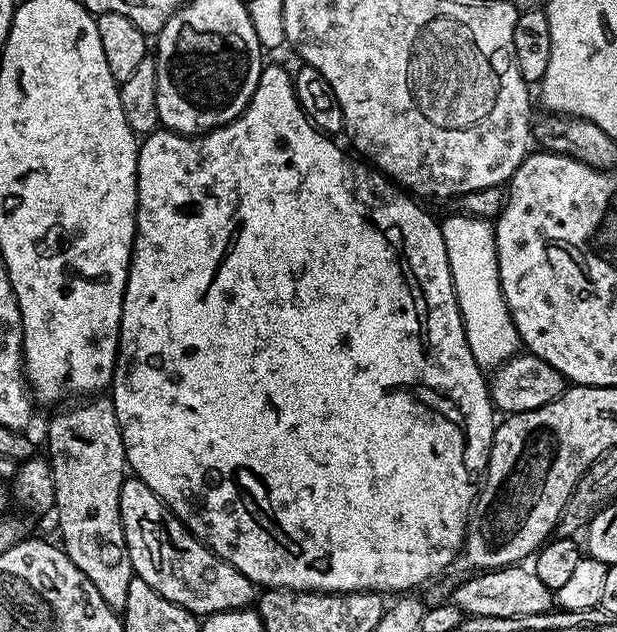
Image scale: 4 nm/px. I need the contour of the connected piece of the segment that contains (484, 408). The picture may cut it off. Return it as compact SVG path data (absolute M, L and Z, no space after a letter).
M266 63L266 64L265 64L265 65L264 65L264 67L262 67L262 69L261 69L261 77L260 77L260 78L259 78L259 82L258 82L258 83L257 83L257 89L256 89L256 90L255 90L255 94L254 94L254 95L253 95L253 97L252 97L252 98L251 98L251 102L250 102L250 103L249 103L249 104L248 104L248 105L247 105L247 106L246 106L246 108L245 108L245 109L244 109L244 110L243 110L243 114L242 114L242 115L241 115L241 116L236 116L236 117L235 117L235 118L234 118L234 119L233 119L233 120L232 120L232 121L231 121L231 122L230 122L230 124L225 124L225 125L223 125L223 126L222 126L222 128L212 128L212 129L211 129L211 130L210 130L210 131L209 131L209 132L202 132L202 133L201 133L201 135L199 135L199 136L183 136L183 135L181 135L181 133L179 133L179 132L171 132L171 131L168 131L168 130L158 130L158 131L156 131L156 132L151 132L151 133L148 133L148 135L146 135L146 136L145 136L145 137L144 137L144 139L142 139L142 140L141 140L141 141L140 141L140 144L139 144L139 147L138 147L138 150L137 150L137 214L136 214L136 217L137 217L137 232L136 232L136 234L135 234L135 235L133 235L133 246L132 246L132 249L131 249L131 251L130 251L130 254L129 254L129 277L128 277L128 278L127 278L127 282L126 282L126 283L125 283L125 297L124 297L124 298L123 298L123 306L122 306L122 307L121 307L121 335L120 335L120 337L119 337L119 347L118 347L118 350L117 350L117 367L116 367L116 368L114 368L114 369L113 369L113 382L112 382L112 385L111 385L111 399L112 399L112 402L113 402L113 405L114 405L114 406L115 406L115 418L119 418L119 430L120 430L120 431L121 431L121 437L122 437L122 438L123 438L123 446L124 446L124 447L125 447L125 463L126 463L126 465L127 465L127 468L128 468L128 471L129 471L129 472L130 472L130 473L132 473L132 475L133 475L133 476L134 476L134 477L136 477L136 479L138 479L138 480L142 480L142 482L144 482L144 484L145 484L145 485L146 485L146 486L148 486L148 487L149 487L149 489L151 489L151 490L152 490L152 491L153 491L153 493L154 493L154 494L155 494L155 495L156 495L156 496L157 496L157 497L159 497L159 498L160 498L160 500L162 500L162 502L164 502L164 503L165 503L165 505L167 505L167 507L169 507L169 509L170 509L170 510L171 510L171 511L173 511L173 513L175 513L175 515L176 515L176 516L178 516L178 517L179 517L179 519L181 519L181 522L182 522L182 524L184 524L184 526L185 526L185 528L186 528L186 529L187 529L187 530L188 530L188 531L189 531L189 532L190 532L190 533L191 533L191 535L193 535L193 536L194 536L194 538L196 538L196 539L197 539L197 541L199 541L199 543L201 543L201 544L203 544L203 545L205 545L205 547L207 547L207 548L209 548L209 549L211 549L211 550L212 550L212 551L213 551L213 552L214 552L214 554L216 554L216 556L218 556L218 557L219 557L219 558L223 558L223 559L224 559L224 560L226 560L226 561L227 561L227 562L228 562L228 564L230 564L230 565L231 565L231 566L235 566L235 570L239 570L239 574L243 574L243 575L244 575L244 576L245 576L245 577L247 577L247 578L248 578L248 580L249 580L249 581L251 581L251 582L252 582L252 583L253 583L253 584L254 584L254 585L255 585L255 586L260 586L260 587L261 587L261 588L262 588L262 589L265 589L265 590L268 590L268 589L270 589L270 588L294 588L294 589L295 589L295 591L297 591L297 592L379 592L379 593L382 593L382 594L388 594L388 592L397 592L397 593L393 593L393 594L405 594L405 593L408 593L408 592L409 592L409 591L410 591L410 590L417 590L417 589L413 589L413 588L417 588L417 587L419 587L419 588L418 588L418 589L420 589L420 588L421 588L421 587L422 587L422 586L425 586L425 585L428 585L428 584L429 584L429 583L430 583L430 581L432 581L432 580L433 580L433 579L434 579L434 578L437 578L437 577L440 577L440 576L441 576L441 575L442 575L442 573L444 573L444 572L441 572L441 571L443 571L443 570L444 570L444 568L445 568L445 567L447 567L447 566L448 566L448 564L449 564L449 563L451 563L451 562L452 562L452 560L453 560L453 559L455 559L455 558L456 558L456 556L459 556L459 553L460 553L460 552L461 552L461 551L462 551L462 548L463 548L463 545L464 545L464 542L465 542L465 529L466 529L466 528L468 528L468 527L469 527L469 514L470 514L470 512L472 512L472 511L473 511L473 502L474 502L474 500L476 500L476 498L477 498L477 493L478 493L478 491L479 491L479 481L480 481L480 480L481 480L481 479L482 479L482 477L484 477L484 475L485 475L485 467L487 467L487 465L488 465L488 464L489 464L489 451L490 451L490 450L491 450L491 446L492 446L492 445L493 445L493 429L494 429L494 427L495 427L495 419L494 419L494 420L493 420L493 416L494 416L494 417L495 417L495 409L494 409L494 406L493 406L493 401L492 401L492 400L490 400L490 399L489 399L489 386L488 386L488 383L487 383L487 376L486 376L486 373L485 373L485 372L484 372L484 371L483 371L483 369L481 369L481 368L480 368L480 367L479 367L479 366L478 366L478 365L477 365L477 363L476 363L476 362L475 362L475 358L474 358L474 357L473 357L473 355L472 355L472 354L471 354L471 346L470 346L470 345L469 345L469 343L468 343L468 342L467 342L467 334L466 334L466 333L465 333L465 323L464 323L464 322L463 322L463 318L462 318L462 317L461 317L461 311L460 311L460 310L459 310L459 306L458 306L458 305L457 305L457 295L456 295L456 294L455 294L455 290L454 290L454 289L453 289L453 279L452 279L452 278L451 278L451 270L450 270L450 269L449 269L449 251L448 251L448 250L447 250L447 246L443 246L443 234L442 234L442 233L441 233L441 225L440 225L440 223L438 223L438 221L437 221L437 220L436 220L436 219L435 219L435 220L434 220L434 221L433 221L433 216L432 216L432 214L431 214L431 213L429 213L429 212L424 212L424 210L423 210L423 209L421 209L421 208L420 208L420 206L419 206L419 205L417 205L417 204L420 204L420 203L418 203L418 201L417 201L417 200L416 200L416 199L414 199L414 197L413 197L413 196L412 196L412 195L410 195L410 193L409 193L409 192L408 192L408 191L405 191L405 190L402 190L402 189L401 189L401 188L400 188L400 187L398 187L398 185L397 185L397 184L396 184L396 183L394 183L394 181L392 181L392 180L390 180L390 179L389 179L389 177L388 177L388 176L386 176L386 175L384 175L384 174L382 174L382 173L380 173L380 172L378 172L378 171L376 171L376 170L374 170L374 169L373 169L373 168L372 168L372 167L370 167L370 165L369 165L369 164L368 164L368 163L365 163L365 162L362 162L362 161L361 161L361 160L360 160L360 159L357 159L357 160L358 160L358 161L357 161L357 160L352 160L352 158L351 158L351 157L349 157L349 156L348 156L348 154L347 154L347 153L345 153L345 152L344 152L344 150L343 150L343 149L341 149L341 148L340 148L340 146L339 146L339 145L337 145L337 144L336 144L336 142L335 142L335 141L333 141L333 140L336 140L336 139L333 139L333 138L330 138L330 137L329 137L329 136L328 136L328 135L326 135L326 133L324 133L324 132L322 132L322 131L321 131L321 129L319 129L319 128L317 128L317 127L316 127L316 126L315 126L315 125L314 125L314 124L313 124L313 123L311 123L311 122L310 122L310 120L309 120L309 119L308 119L308 118L307 118L307 114L306 114L306 113L305 113L305 111L304 111L304 110L303 110L303 109L301 109L301 107L300 107L300 106L299 106L299 102L298 102L298 101L297 101L297 95L296 95L296 94L295 94L295 90L294 90L294 89L293 89L293 78L292 78L292 75L291 75L291 72L290 72L290 69L288 69L288 70L287 70L287 69L285 69L285 68L280 68L280 66L279 66L279 65L277 65L277 64L269 64L269 63Z

